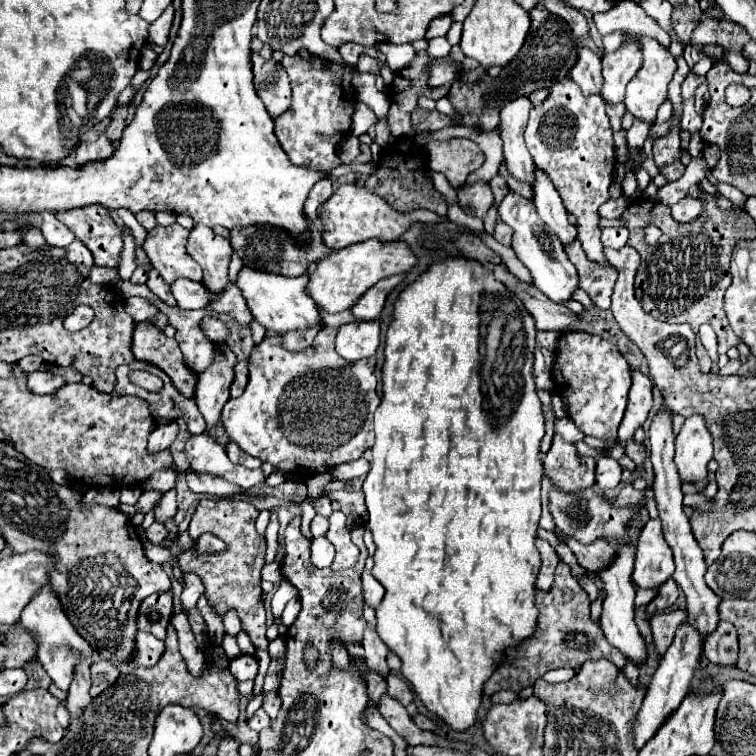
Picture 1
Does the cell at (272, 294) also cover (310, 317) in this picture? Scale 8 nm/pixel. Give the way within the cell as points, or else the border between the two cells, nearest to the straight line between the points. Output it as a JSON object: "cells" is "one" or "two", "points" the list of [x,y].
{"cells":"one","points":[[291,308]]}

